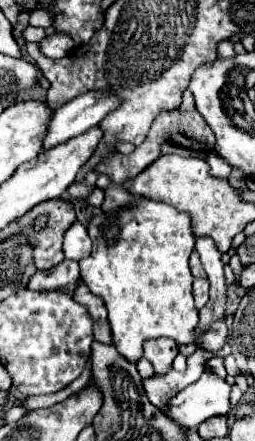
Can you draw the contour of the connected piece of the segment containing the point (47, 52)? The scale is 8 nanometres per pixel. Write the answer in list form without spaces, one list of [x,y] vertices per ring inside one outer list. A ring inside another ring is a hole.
[[[58,34],[42,38],[38,42],[38,46],[40,46],[40,52],[44,56],[50,56],[50,58],[62,58],[62,56],[66,56],[74,48],[72,40],[68,40],[66,36],[58,36]]]

